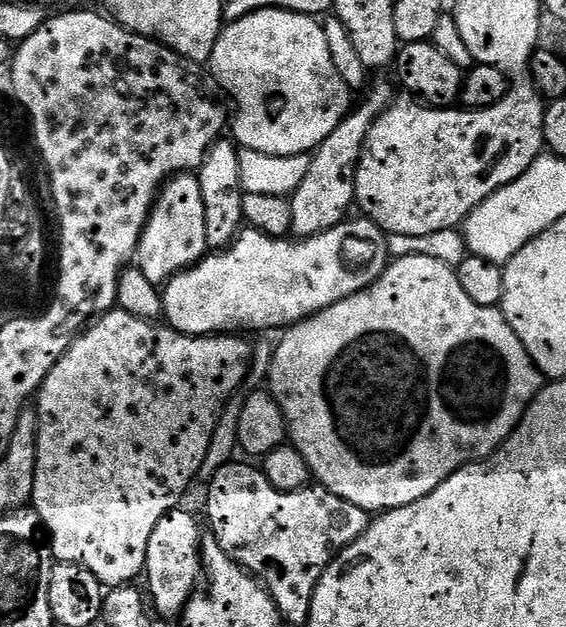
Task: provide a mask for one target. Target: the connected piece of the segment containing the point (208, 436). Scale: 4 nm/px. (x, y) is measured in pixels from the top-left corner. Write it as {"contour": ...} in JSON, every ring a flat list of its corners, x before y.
{"contour":[[112,310,98,317,86,331,75,337,70,350,60,358,57,366,53,366,37,393,39,412,37,411,35,481,31,504,49,537,50,555,64,564,79,564,82,568,89,569,104,586,127,586,134,581,131,580,134,576,144,575,149,538,152,537,157,522,180,507,179,499,186,494,187,487,197,480,215,433,221,406,226,405,230,401,227,399,242,386,243,379,247,376,247,367,251,364,251,348,243,341,246,339,242,335,186,336,173,327,162,327,158,328,150,319,122,310]]}

